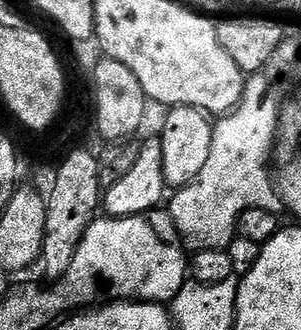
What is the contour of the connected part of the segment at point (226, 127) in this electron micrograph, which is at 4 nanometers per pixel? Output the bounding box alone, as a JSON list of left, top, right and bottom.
[167,74,283,249]

